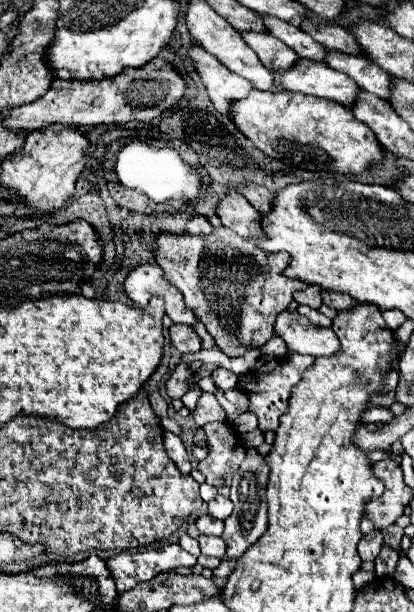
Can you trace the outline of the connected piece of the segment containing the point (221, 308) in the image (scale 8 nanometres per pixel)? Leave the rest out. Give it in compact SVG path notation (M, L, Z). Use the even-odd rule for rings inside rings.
M225 226L199 236L159 232L153 240L153 252L165 280L181 290L185 304L205 324L217 348L229 358L263 346L273 336L273 322L279 312L287 310L293 292L307 288L305 282L283 276L289 264L285 252L267 254L253 248L253 240L245 240Z

